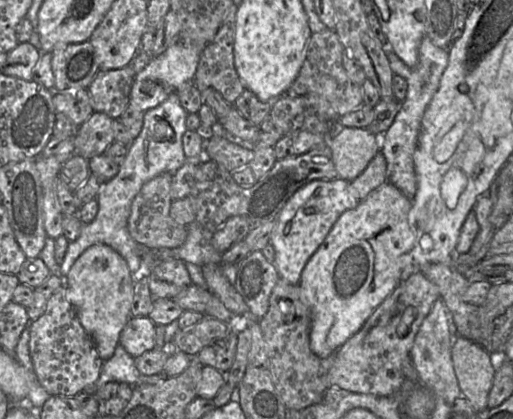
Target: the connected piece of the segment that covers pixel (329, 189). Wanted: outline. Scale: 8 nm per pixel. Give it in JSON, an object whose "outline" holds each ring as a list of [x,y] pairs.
{"outline":[[[341,178],[314,180],[299,188],[277,216],[270,238],[270,244],[275,251],[274,265],[280,278],[293,285],[298,284],[306,263],[322,244],[338,218],[359,203],[360,200],[352,192],[349,182]]]}

